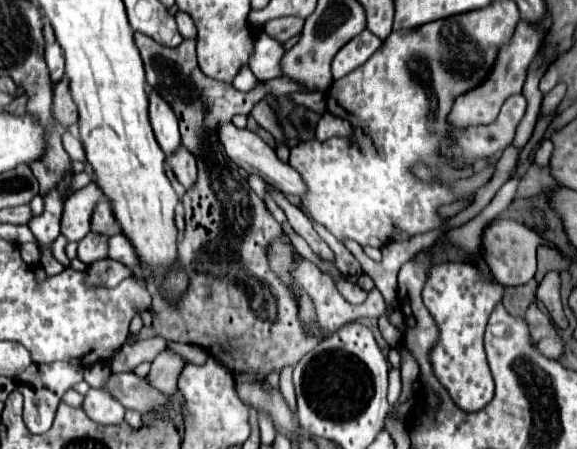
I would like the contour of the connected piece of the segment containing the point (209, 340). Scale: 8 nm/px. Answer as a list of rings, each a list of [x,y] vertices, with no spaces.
[[[137,32],[135,44],[137,44],[141,58],[143,58],[143,64],[145,64],[149,90],[155,90],[173,108],[173,112],[179,120],[183,146],[195,156],[197,168],[199,168],[199,178],[197,178],[195,186],[191,190],[187,190],[183,196],[185,238],[177,248],[179,264],[185,268],[185,272],[189,276],[189,286],[177,296],[177,300],[173,300],[159,286],[151,290],[155,318],[153,318],[153,326],[149,330],[143,328],[143,334],[139,340],[143,340],[147,336],[163,336],[171,342],[197,344],[197,346],[203,346],[203,350],[207,350],[215,358],[219,358],[221,364],[225,368],[229,368],[231,372],[233,370],[235,372],[257,372],[261,376],[267,376],[271,370],[281,370],[285,364],[295,366],[321,340],[321,336],[315,334],[313,330],[309,330],[299,316],[299,292],[303,292],[305,296],[309,296],[313,300],[313,306],[315,306],[315,322],[313,324],[315,324],[315,328],[319,328],[327,334],[331,334],[337,328],[341,328],[343,324],[357,320],[357,318],[363,318],[363,316],[369,316],[369,318],[383,316],[385,300],[377,288],[369,292],[369,296],[363,304],[353,306],[339,294],[339,290],[335,288],[333,280],[327,274],[323,274],[311,260],[301,258],[299,254],[295,254],[295,258],[297,258],[295,266],[289,270],[289,274],[293,278],[291,284],[285,284],[269,268],[269,246],[275,238],[279,238],[283,234],[283,228],[275,222],[275,218],[267,210],[265,202],[249,188],[247,172],[243,170],[243,176],[241,176],[241,170],[235,170],[235,172],[229,170],[231,160],[225,156],[221,142],[219,142],[219,134],[217,134],[219,124],[231,122],[233,116],[237,116],[237,114],[247,116],[251,112],[251,108],[267,94],[285,96],[291,92],[309,92],[309,88],[301,86],[293,78],[283,76],[283,78],[275,78],[269,82],[261,82],[253,92],[243,94],[239,90],[235,90],[231,84],[213,80],[201,72],[201,68],[197,66],[197,58],[195,58],[195,40],[183,40],[177,48],[167,48],[163,44],[155,42],[153,38]]]

